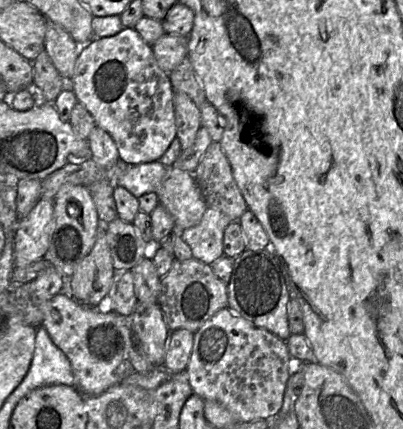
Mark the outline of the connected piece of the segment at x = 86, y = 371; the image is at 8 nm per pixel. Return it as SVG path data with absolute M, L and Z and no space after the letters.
M61 292L43 305L42 326L68 358L74 378L73 386L83 396L100 395L135 371L128 359L132 342L129 317L110 309L98 310L96 306L85 306Z

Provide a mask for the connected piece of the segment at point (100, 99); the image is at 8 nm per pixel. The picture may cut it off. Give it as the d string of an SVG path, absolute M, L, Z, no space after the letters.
M124 27L116 35L80 45L72 88L96 126L112 137L119 161L126 165L158 161L176 138L174 89L169 75L159 68L151 46L134 28Z

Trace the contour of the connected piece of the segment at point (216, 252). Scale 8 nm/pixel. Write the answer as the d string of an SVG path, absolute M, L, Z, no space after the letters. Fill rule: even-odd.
M208 207L198 225L175 232L189 245L193 258L210 265L224 256L224 232L231 222L223 212Z

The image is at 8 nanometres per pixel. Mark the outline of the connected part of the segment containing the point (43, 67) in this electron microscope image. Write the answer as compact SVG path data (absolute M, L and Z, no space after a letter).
M45 50L33 61L33 84L38 105L55 102L62 91L62 77Z

